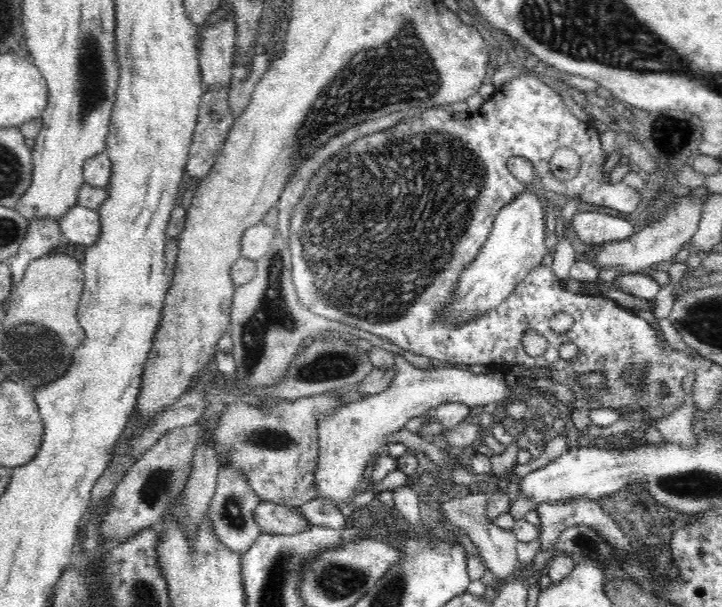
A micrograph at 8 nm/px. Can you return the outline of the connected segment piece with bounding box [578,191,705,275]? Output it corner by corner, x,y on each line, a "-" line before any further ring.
691,191
686,196
674,198
674,202
666,208
666,214
660,222
644,228
642,232
635,232
627,239
605,242
596,248
581,248
578,246
579,259
592,263
599,270
608,270
608,268
620,266
622,274
626,275
646,272
654,264
674,258
680,252
682,246
696,234
701,219
705,200
694,201
691,198

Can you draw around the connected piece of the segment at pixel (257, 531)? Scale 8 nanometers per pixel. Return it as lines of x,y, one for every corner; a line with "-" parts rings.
224,460
224,464
219,466
216,481
218,481
218,487
207,512
207,518
213,524
211,530
228,550
245,553
262,534
261,528
253,517
256,506
262,501
250,489
243,472
235,466
231,466
227,460

